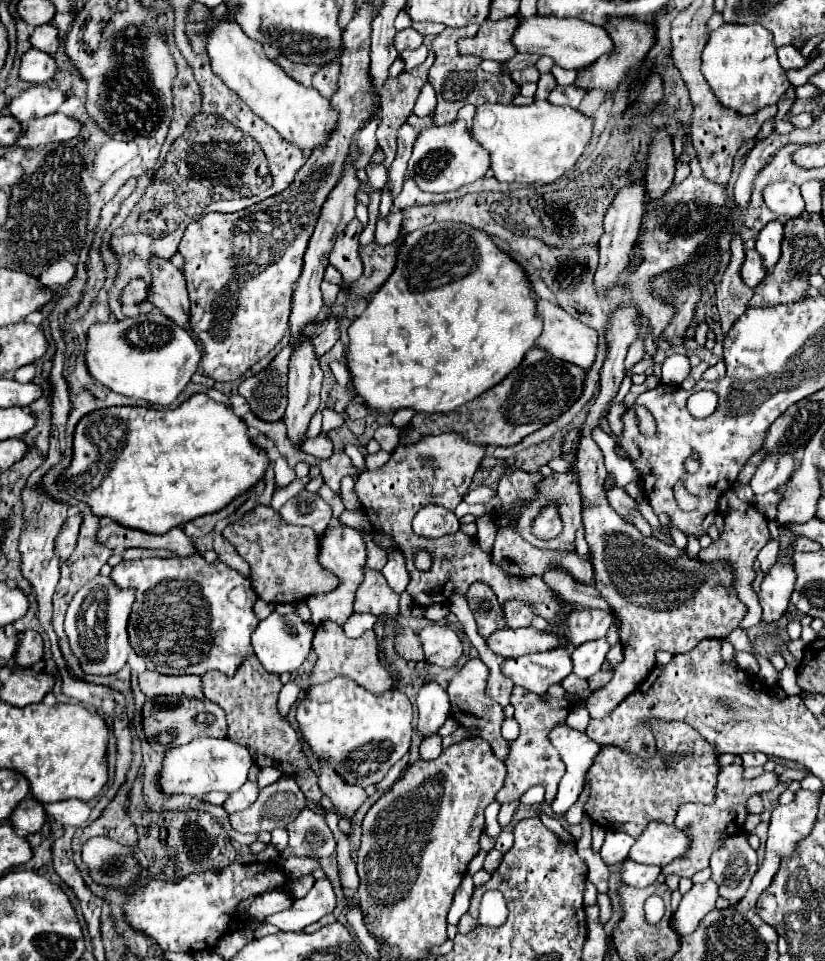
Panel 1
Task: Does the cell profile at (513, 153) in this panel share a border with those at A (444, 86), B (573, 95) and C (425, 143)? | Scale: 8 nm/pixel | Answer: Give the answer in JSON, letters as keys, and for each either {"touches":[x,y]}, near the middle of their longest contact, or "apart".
{"A":{"touches":[495,103]},"B":{"touches":[561,105]},"C":{"touches":[483,147]}}

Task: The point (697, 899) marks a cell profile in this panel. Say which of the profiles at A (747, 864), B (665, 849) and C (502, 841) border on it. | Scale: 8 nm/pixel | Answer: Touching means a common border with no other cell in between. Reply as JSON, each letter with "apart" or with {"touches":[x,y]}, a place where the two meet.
{"A":{"touches":[716,884]},"B":"apart","C":"apart"}

